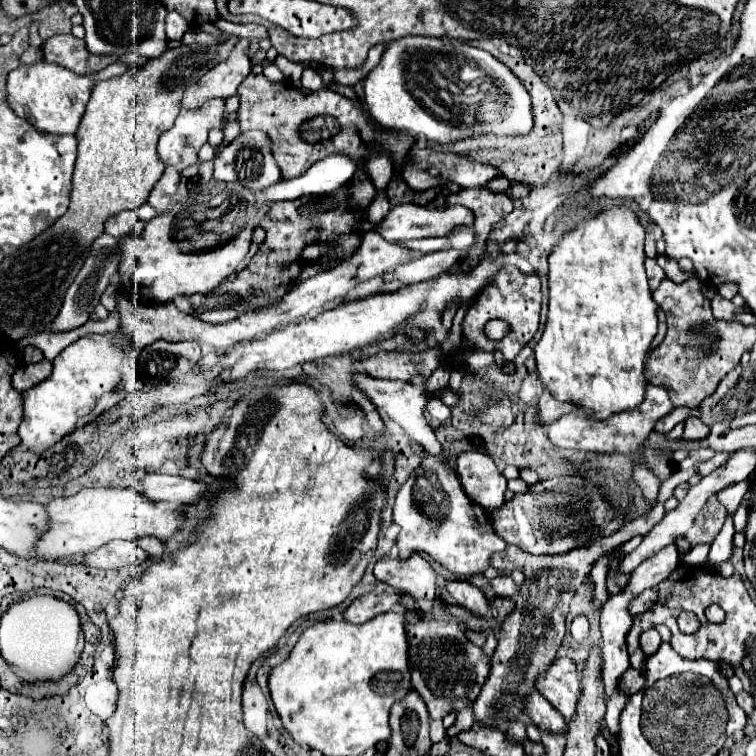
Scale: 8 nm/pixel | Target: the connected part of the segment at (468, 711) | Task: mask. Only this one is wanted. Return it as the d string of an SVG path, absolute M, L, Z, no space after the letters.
M466 707L466 709L462 709L458 715L456 715L456 723L446 731L450 737L454 737L460 729L464 731L466 727L470 727L474 723L474 715L472 715L472 707Z

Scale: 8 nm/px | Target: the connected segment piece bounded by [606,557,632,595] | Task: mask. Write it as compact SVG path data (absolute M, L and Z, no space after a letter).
M614 557L614 559L608 563L606 587L608 587L608 593L610 593L610 595L616 595L616 593L624 591L624 587L628 585L628 579L630 579L630 575L632 575L632 573L622 573L622 571L618 569L620 559L622 559L622 557Z

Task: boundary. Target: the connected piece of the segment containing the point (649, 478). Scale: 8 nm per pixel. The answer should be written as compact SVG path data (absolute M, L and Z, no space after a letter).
M638 461L636 465L634 465L634 481L640 485L640 489L644 491L644 495L650 499L654 499L656 495L658 495L658 489L660 489L660 483L658 483L658 479L646 469L646 467L642 467L642 463Z

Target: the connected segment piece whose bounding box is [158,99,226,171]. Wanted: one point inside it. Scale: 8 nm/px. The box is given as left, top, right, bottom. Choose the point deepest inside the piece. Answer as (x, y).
(178, 146)

